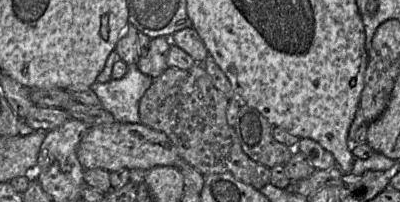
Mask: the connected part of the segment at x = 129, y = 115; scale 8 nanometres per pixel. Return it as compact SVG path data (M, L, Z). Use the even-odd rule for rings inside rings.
M128 65L121 79L111 79L106 83L95 82L90 88L116 122L135 124L140 123L140 99L152 83L152 77L143 74L136 65Z

